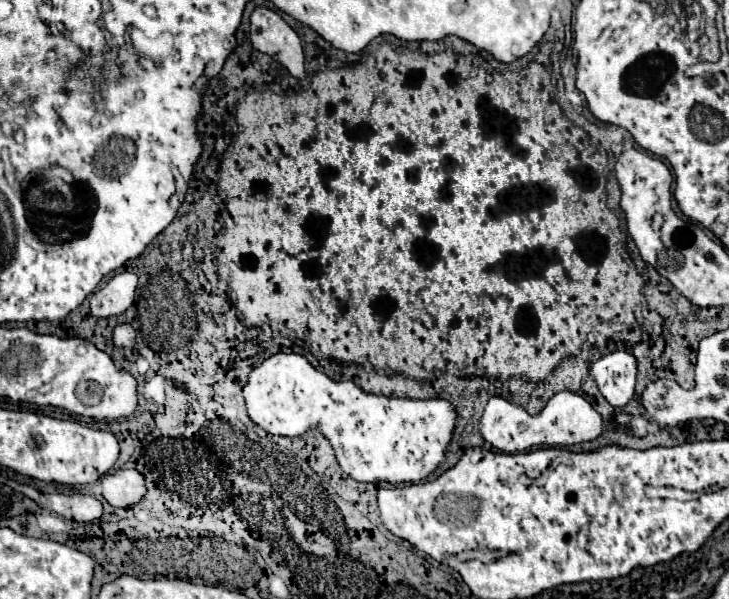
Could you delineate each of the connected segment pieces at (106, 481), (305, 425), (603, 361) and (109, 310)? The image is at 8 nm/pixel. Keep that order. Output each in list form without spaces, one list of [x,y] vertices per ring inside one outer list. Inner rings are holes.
[[[117,470],[117,474],[105,474],[101,478],[103,498],[117,508],[137,504],[145,494],[145,478],[137,470]]]
[[[275,354],[267,358],[261,366],[251,370],[241,394],[249,418],[267,434],[297,438],[317,424],[333,446],[339,466],[357,482],[417,484],[425,480],[445,462],[457,422],[457,410],[449,400],[383,398],[367,394],[353,382],[335,382],[323,376],[323,372],[317,372],[307,358],[299,354]]]
[[[617,350],[591,362],[589,374],[609,404],[627,404],[633,398],[637,358],[631,352]]]
[[[131,272],[115,274],[103,288],[91,294],[91,314],[93,316],[119,316],[123,314],[135,300],[137,276]]]

